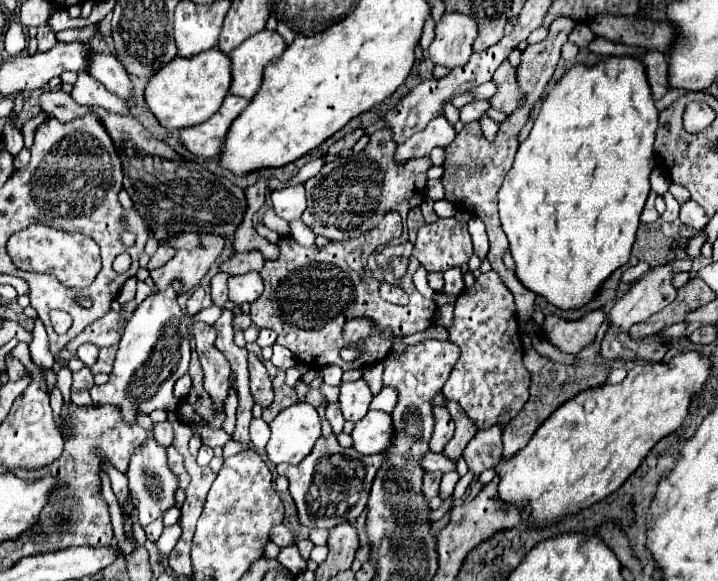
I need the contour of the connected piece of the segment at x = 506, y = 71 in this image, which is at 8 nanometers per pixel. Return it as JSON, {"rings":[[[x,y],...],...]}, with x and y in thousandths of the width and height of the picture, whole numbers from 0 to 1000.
{"rings":[[[698,108],[695,122],[689,122],[687,129],[687,143],[692,146],[692,160],[681,170],[684,184],[701,194],[712,194],[717,188],[717,181],[723,181],[726,174],[726,157],[720,150],[720,136],[717,136],[717,119],[712,115],[712,108]]]}

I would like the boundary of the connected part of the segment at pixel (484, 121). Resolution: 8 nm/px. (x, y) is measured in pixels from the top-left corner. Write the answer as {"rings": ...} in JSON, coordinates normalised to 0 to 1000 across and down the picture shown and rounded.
{"rings":[[[675,198],[667,205],[667,212],[670,212],[670,222],[673,222],[673,232],[684,243],[684,239],[689,236],[692,222],[695,222],[695,212],[689,212],[687,205],[681,205],[681,201],[675,201]]]}

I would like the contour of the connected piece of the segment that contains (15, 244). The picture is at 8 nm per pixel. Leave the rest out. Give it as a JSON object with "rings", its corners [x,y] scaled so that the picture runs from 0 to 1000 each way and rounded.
{"rings":[[[54,384],[15,404],[10,429],[13,429],[18,453],[26,463],[49,466],[49,470],[68,470],[99,497],[124,494],[141,460],[138,422],[132,422],[121,404],[93,401],[93,398],[82,398],[65,387],[54,387]]]}

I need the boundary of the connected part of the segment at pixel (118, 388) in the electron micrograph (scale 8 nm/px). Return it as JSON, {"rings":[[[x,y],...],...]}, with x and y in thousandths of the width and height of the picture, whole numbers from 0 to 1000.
{"rings":[[[235,491],[230,501],[219,501],[208,508],[180,549],[157,639],[146,663],[127,666],[127,687],[132,697],[160,694],[171,707],[171,721],[177,728],[188,725],[188,707],[210,711],[213,704],[247,707],[247,687],[241,683],[244,656],[260,642],[263,632],[263,573],[260,573],[260,546],[247,525],[247,504]]]}

